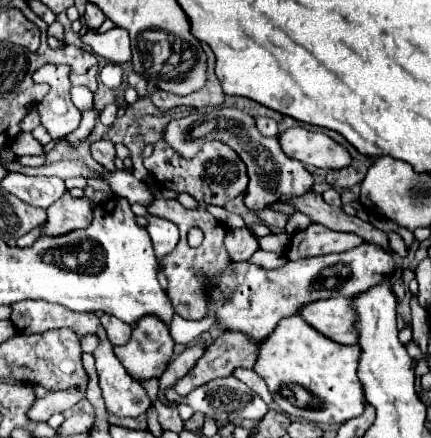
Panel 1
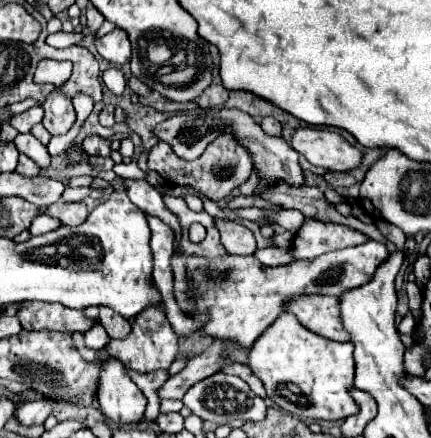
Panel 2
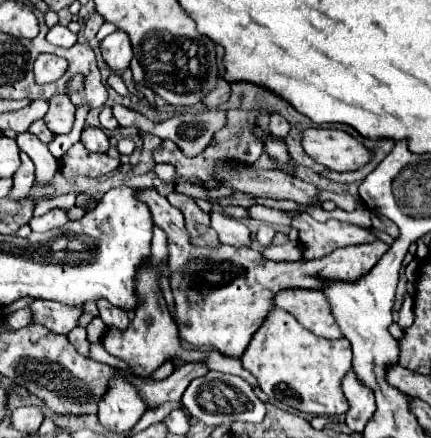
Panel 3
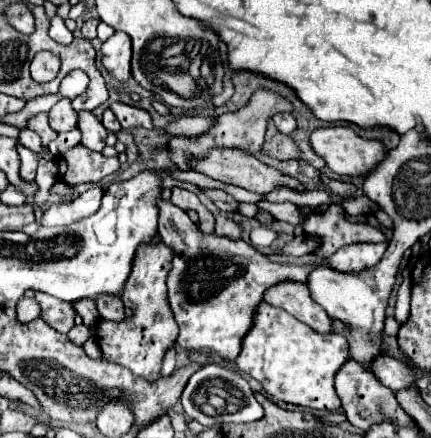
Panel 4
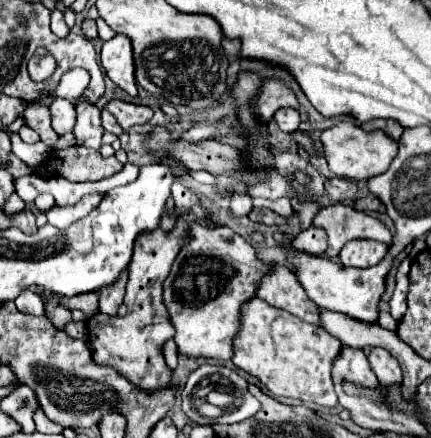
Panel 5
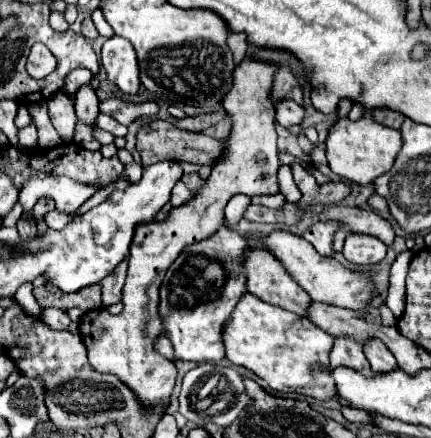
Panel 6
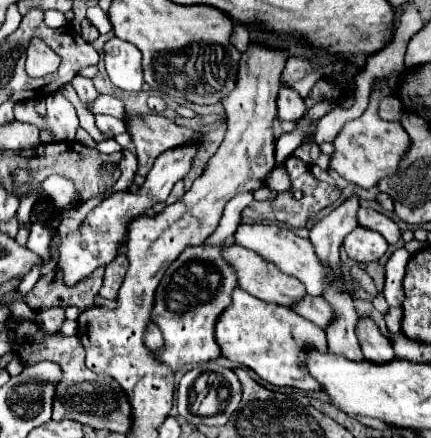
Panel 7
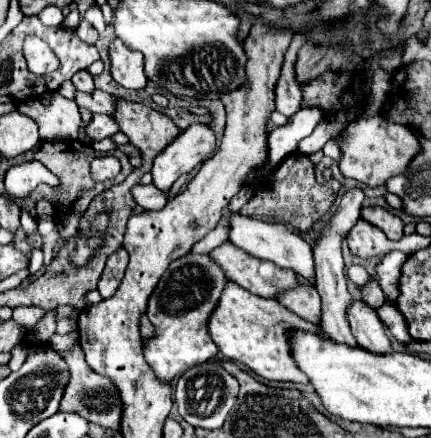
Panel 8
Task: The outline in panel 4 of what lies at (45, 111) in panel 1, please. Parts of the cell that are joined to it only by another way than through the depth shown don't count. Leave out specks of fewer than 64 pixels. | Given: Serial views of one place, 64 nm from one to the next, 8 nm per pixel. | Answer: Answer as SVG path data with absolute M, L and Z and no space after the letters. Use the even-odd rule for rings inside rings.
M38 52L30 64L30 74L36 82L52 80L60 70L60 60L50 52ZM52 108L48 112L50 116L50 126L56 130L56 132L68 132L72 128L76 128L76 112L74 108Z

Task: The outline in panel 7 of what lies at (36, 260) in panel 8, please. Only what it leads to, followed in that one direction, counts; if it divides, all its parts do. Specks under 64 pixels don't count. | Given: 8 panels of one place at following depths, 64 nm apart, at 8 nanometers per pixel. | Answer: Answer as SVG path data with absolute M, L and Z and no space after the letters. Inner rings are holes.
M38 264L36 268L32 268L32 272L28 272L28 276L24 276L24 278L22 278L22 282L20 282L18 290L26 294L26 292L36 284L36 280L40 278L40 270L42 270L42 264Z

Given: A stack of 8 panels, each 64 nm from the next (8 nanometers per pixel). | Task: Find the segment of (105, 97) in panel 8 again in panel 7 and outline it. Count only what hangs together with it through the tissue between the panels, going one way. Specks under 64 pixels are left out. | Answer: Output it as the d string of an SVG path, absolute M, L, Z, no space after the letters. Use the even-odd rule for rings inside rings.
M98 94L96 100L92 100L92 110L96 114L110 114L116 116L120 120L124 120L124 104L114 98L114 96L106 96L106 94Z

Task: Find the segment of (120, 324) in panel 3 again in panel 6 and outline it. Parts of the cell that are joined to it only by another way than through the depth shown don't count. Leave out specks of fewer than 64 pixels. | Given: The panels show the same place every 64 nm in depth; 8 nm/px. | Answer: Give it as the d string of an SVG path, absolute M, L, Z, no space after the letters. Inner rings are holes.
M118 264L116 272L112 272L112 276L106 276L100 286L102 286L102 304L110 306L114 302L120 302L122 298L122 286L124 286L124 278L126 278L126 264Z

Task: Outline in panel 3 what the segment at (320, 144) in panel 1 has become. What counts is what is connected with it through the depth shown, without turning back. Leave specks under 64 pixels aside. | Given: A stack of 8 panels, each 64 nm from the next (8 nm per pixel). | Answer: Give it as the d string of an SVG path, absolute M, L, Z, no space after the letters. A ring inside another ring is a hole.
M308 128L302 138L304 150L334 172L354 172L370 162L370 152L352 134L336 128Z

